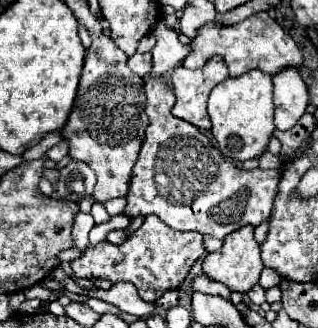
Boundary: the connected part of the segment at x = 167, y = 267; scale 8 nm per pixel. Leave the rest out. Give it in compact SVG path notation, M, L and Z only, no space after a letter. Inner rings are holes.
M150 214L144 218L144 224L136 232L128 234L122 244L102 240L94 248L86 248L80 258L70 262L70 266L72 274L78 278L96 276L110 282L132 282L138 288L142 300L156 302L166 290L180 288L192 264L204 254L206 250L202 246L202 234L170 230L170 226L166 226L156 214Z

